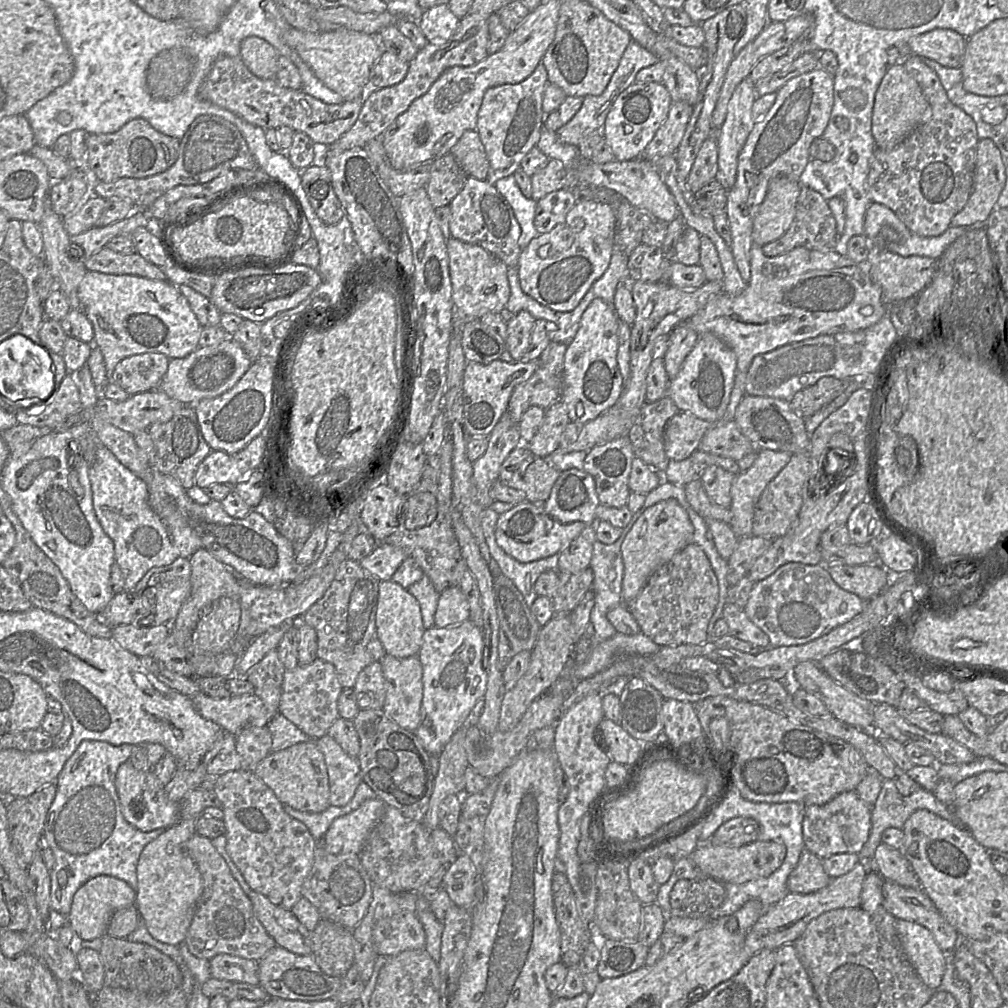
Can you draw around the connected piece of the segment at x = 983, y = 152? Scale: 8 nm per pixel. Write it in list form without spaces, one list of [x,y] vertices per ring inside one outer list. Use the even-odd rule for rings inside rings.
[[[979,139],[972,191],[963,209],[952,218],[950,226],[984,223],[995,209],[1005,181],[1005,166],[1000,150],[991,139]]]

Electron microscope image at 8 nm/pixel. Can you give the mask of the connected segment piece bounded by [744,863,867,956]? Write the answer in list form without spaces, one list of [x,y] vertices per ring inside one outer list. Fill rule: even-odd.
[[[861,863],[843,876],[832,878],[823,889],[810,894],[789,892],[779,902],[769,907],[749,929],[745,937],[745,950],[749,956],[762,949],[776,950],[786,943],[794,943],[804,932],[808,923],[819,915],[840,908],[857,908],[860,905],[862,885],[867,873]]]

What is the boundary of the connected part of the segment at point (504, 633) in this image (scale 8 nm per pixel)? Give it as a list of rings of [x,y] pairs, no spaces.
[[[503,573],[493,576],[493,594],[499,621],[498,664],[504,670],[511,659],[521,651],[532,651],[541,626],[527,606],[522,593]]]

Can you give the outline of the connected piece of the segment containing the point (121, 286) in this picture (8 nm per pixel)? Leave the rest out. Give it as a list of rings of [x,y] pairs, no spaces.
[[[87,271],[77,296],[80,309],[93,326],[94,345],[102,352],[109,381],[115,366],[125,357],[162,353],[169,359],[184,358],[199,347],[202,326],[187,299],[167,280]]]

